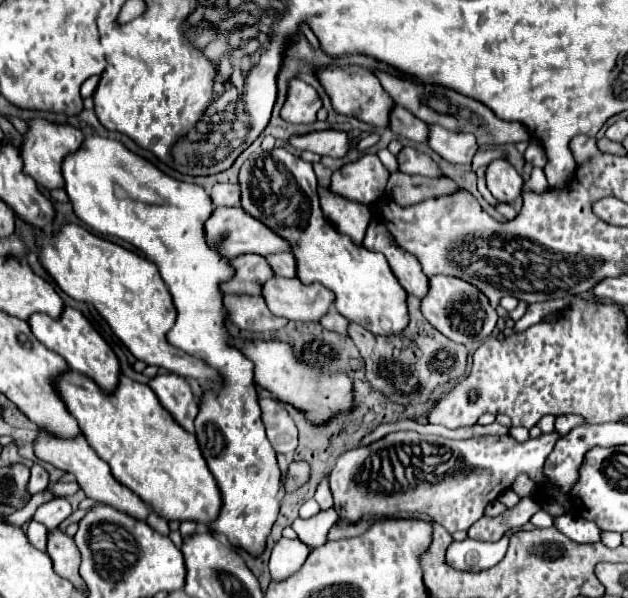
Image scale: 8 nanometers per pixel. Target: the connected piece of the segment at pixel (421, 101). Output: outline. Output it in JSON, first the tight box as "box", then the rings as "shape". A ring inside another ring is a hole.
{"box":[374,71,530,145],"shape":[[[374,71],[374,73],[380,79],[386,93],[394,99],[394,103],[406,107],[410,113],[414,113],[418,119],[422,119],[428,125],[438,123],[452,131],[474,133],[478,139],[478,145],[504,145],[504,143],[520,143],[520,141],[530,139],[530,133],[526,131],[524,125],[498,119],[486,105],[482,105],[480,101],[476,101],[472,97],[466,97],[466,95],[456,93],[442,85],[416,85],[410,79],[402,79],[402,77],[390,75],[386,71]]]}

